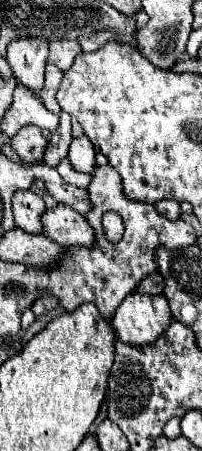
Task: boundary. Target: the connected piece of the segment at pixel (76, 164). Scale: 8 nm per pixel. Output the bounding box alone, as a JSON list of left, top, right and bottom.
[67,136,97,174]

